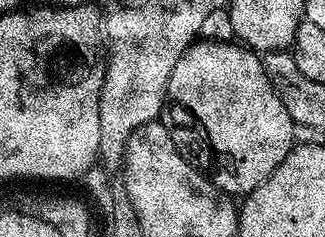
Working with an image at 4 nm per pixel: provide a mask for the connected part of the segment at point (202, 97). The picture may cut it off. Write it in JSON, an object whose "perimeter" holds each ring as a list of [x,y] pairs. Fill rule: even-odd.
{"perimeter":[[[201,39],[190,45],[179,63],[175,63],[175,71],[171,71],[165,99],[163,124],[172,132],[177,150],[222,193],[244,195],[255,191],[255,187],[268,179],[293,150],[295,140],[291,115],[287,115],[283,99],[279,99],[275,87],[271,87],[261,57],[240,43]]]}

